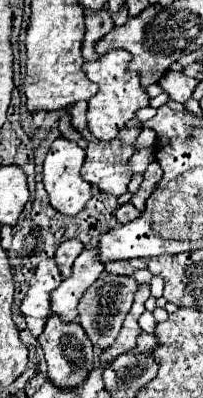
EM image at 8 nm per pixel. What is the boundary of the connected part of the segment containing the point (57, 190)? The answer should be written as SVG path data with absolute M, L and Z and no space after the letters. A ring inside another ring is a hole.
M59 137L51 143L51 149L43 161L43 185L49 193L49 203L63 215L77 215L91 199L91 185L79 173L83 159L85 159L85 151L77 143Z

